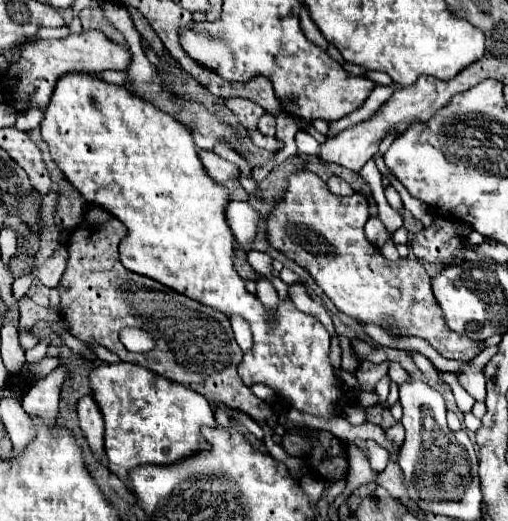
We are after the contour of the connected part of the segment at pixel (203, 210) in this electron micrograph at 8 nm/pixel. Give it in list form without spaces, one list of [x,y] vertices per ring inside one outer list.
[[[73,73],[57,81],[45,119],[41,121],[41,135],[67,181],[89,203],[103,207],[127,227],[127,235],[119,243],[119,259],[129,271],[157,279],[169,289],[209,305],[227,317],[241,315],[251,325],[253,347],[243,355],[243,361],[237,367],[239,377],[247,387],[263,383],[281,395],[291,409],[323,419],[335,419],[341,417],[341,411],[347,411],[355,393],[341,383],[329,361],[331,337],[325,327],[315,317],[297,311],[289,297],[281,299],[275,311],[269,311],[257,295],[245,289],[245,279],[235,269],[237,243],[225,217],[225,207],[231,201],[229,189],[219,185],[205,171],[193,137],[181,123],[169,119],[163,111],[157,111],[157,107],[133,99],[125,87],[103,83],[87,73]]]

